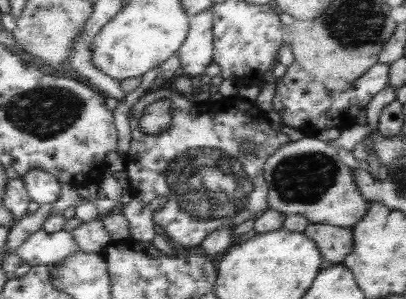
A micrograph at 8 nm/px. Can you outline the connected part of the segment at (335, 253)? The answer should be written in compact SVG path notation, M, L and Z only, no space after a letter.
M310 223L304 233L316 242L323 258L332 263L342 263L355 249L353 227Z

